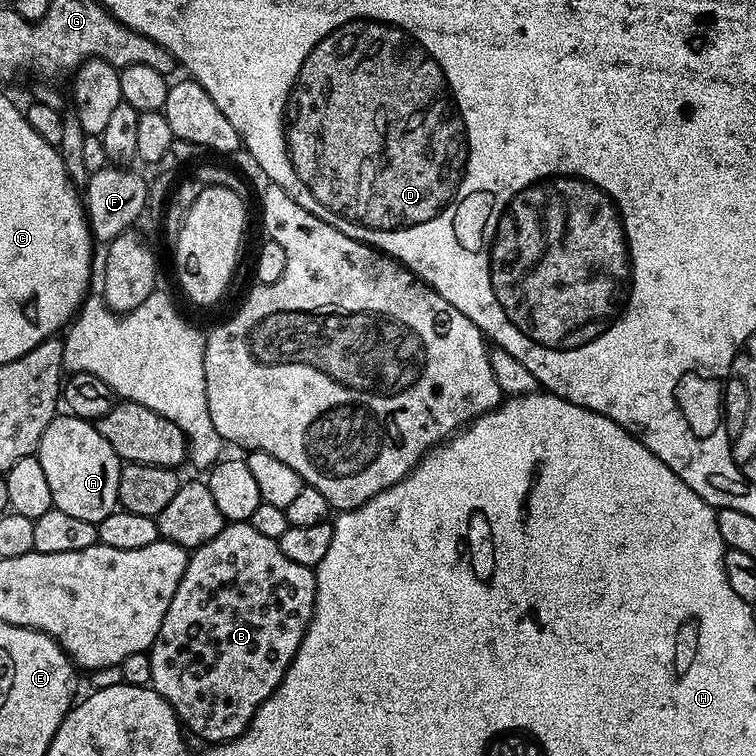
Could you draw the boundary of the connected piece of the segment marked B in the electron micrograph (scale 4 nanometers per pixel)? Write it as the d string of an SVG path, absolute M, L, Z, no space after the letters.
M228 522L224 529L210 542L195 549L188 557L188 565L182 574L182 582L178 582L178 590L174 590L174 598L170 602L170 610L166 610L166 618L162 618L162 626L158 630L158 638L152 643L150 657L152 662L152 679L150 687L176 712L181 725L189 733L193 732L200 740L208 740L209 745L225 744L228 740L236 740L244 735L250 726L256 709L266 698L270 698L280 687L282 678L290 671L292 660L296 657L298 646L306 634L309 624L312 623L312 611L316 605L316 573L306 566L298 566L298 562L290 562L286 554L282 554L279 543L260 534L250 522Z

